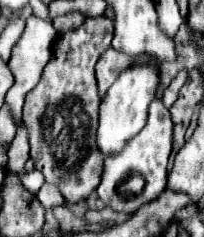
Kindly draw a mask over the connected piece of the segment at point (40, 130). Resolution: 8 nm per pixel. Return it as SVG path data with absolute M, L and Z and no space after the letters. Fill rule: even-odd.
M88 17L84 23L58 37L54 57L48 61L40 83L26 95L24 123L30 137L30 155L46 183L58 185L68 203L78 203L90 197L100 185L102 153L96 145L98 129L98 89L94 65L110 47L114 23L108 17Z

